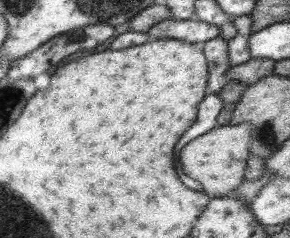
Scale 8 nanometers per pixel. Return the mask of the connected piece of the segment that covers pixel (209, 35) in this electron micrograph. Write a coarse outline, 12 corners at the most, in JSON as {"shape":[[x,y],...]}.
{"shape":[[204,20],[155,23],[150,39],[185,40],[201,45],[221,35]]}

